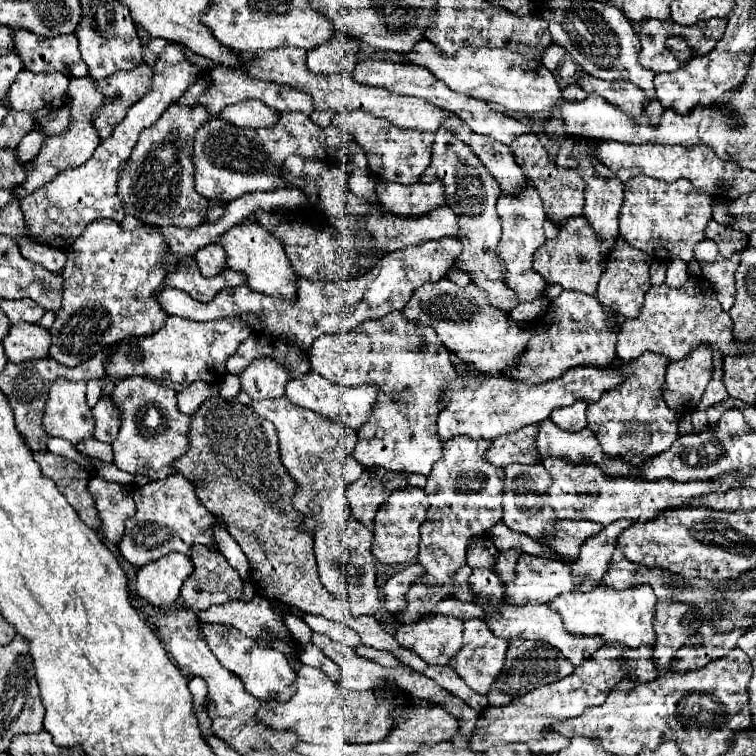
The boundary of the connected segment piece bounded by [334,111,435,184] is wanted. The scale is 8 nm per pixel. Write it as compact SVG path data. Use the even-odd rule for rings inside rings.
M360 111L347 115L339 114L334 119L342 130L354 136L354 140L368 156L370 170L380 178L400 182L400 184L414 184L420 180L420 174L431 162L432 142L435 140L435 134L432 132L402 130L392 122L388 122L386 118L377 118Z

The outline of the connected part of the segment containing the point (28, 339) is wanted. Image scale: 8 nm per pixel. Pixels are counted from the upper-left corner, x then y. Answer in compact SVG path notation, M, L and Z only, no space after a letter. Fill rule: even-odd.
M18 322L10 326L8 336L4 338L8 362L48 358L48 348L50 348L50 330L38 324Z

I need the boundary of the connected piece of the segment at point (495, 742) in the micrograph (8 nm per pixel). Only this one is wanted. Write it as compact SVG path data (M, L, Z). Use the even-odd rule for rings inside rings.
M620 642L606 643L594 656L584 660L584 664L576 666L574 672L554 684L546 684L540 688L530 690L528 694L514 698L506 706L488 706L482 710L478 724L474 728L474 734L468 742L468 748L474 752L484 752L490 746L506 746L506 744L516 744L516 742L526 742L532 744L532 750L542 754L544 748L536 748L536 740L540 734L554 722L554 720L566 720L582 714L588 706L602 704L606 700L606 694L616 688L616 684L622 678L636 678L642 682L650 682L650 678L658 676L658 670L654 668L653 646L641 646L637 649L626 648ZM618 658L626 658L632 662L632 666L620 668ZM604 670L604 676L602 676Z

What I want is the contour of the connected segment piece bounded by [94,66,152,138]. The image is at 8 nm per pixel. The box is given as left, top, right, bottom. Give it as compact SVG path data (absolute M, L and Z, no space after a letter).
M136 66L132 70L122 70L110 78L98 80L98 86L106 96L106 104L94 116L94 126L100 138L108 138L112 128L124 120L128 108L138 102L142 94L146 94L146 86L150 86L150 74L150 66Z

